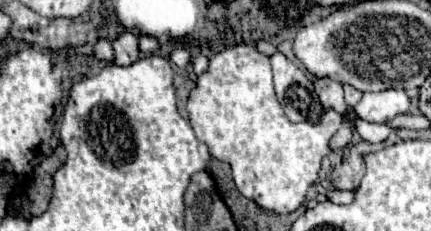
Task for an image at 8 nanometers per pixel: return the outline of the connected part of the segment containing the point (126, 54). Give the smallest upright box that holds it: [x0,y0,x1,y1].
[114,31,140,65]

